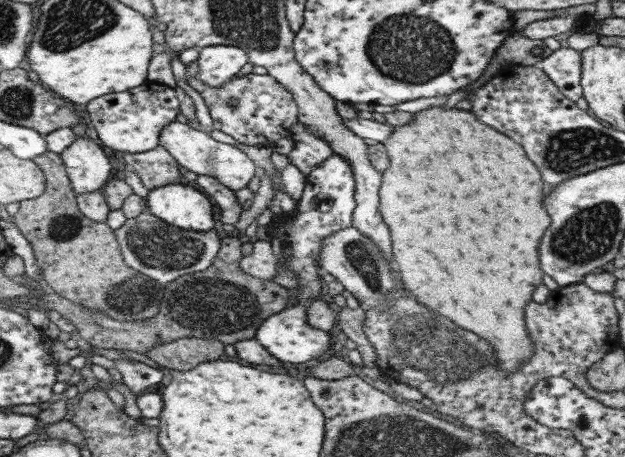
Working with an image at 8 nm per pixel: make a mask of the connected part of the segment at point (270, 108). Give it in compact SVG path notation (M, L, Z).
M189 61L185 66L186 83L203 99L212 120L211 128L229 134L238 143L271 149L277 139L289 134L289 128L298 121L298 108L292 95L267 74L248 73L240 77L235 76L220 87L208 87L197 78L196 61Z

